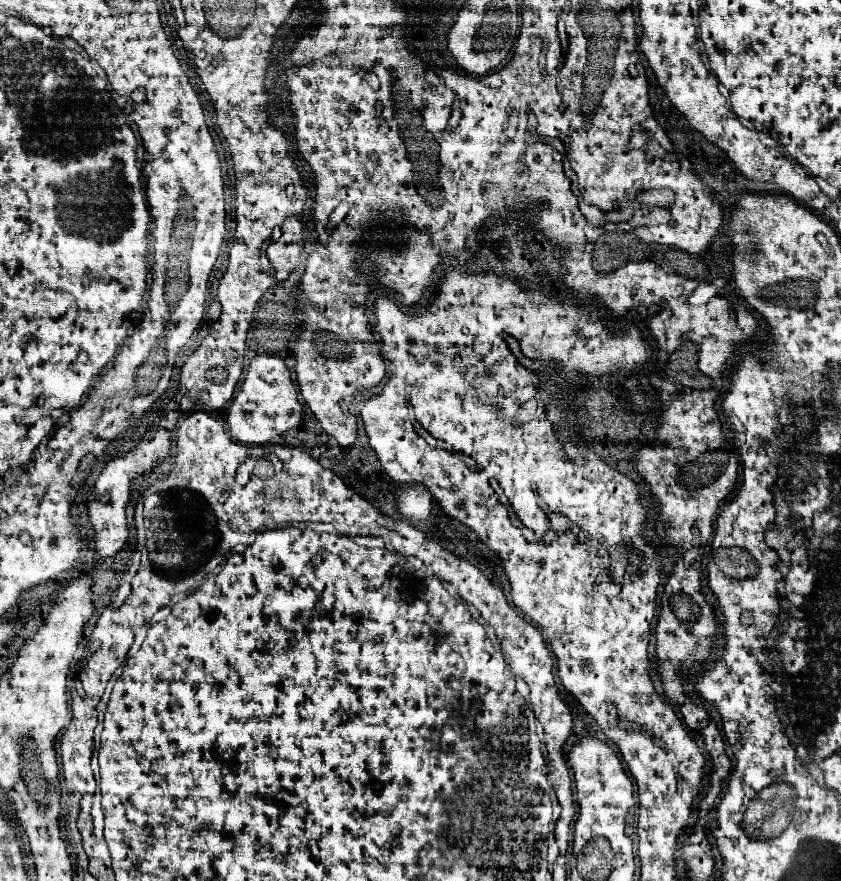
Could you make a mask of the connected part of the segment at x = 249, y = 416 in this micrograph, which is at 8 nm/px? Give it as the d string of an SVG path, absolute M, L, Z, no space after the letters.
M256 356L246 370L246 378L240 384L240 392L228 408L226 420L232 438L244 442L246 446L260 446L290 428L299 427L302 417L303 405L298 400L298 390L290 378L286 362L276 356Z

